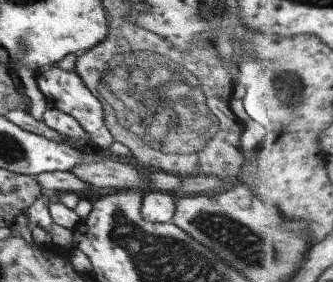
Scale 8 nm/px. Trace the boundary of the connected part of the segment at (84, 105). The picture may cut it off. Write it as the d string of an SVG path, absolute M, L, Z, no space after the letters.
M52 66L36 76L36 81L48 105L71 115L86 130L86 133L91 137L91 141L98 147L98 150L107 151L109 145L115 142L113 135L105 126L102 103L88 91L85 83L76 74L76 71L64 71Z

